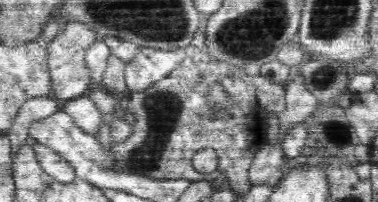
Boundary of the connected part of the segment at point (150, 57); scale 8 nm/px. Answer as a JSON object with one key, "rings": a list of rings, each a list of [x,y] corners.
{"rings":[[[139,48],[136,58],[126,65],[127,92],[147,90],[152,84],[170,76],[185,59],[186,48],[157,50]]]}

